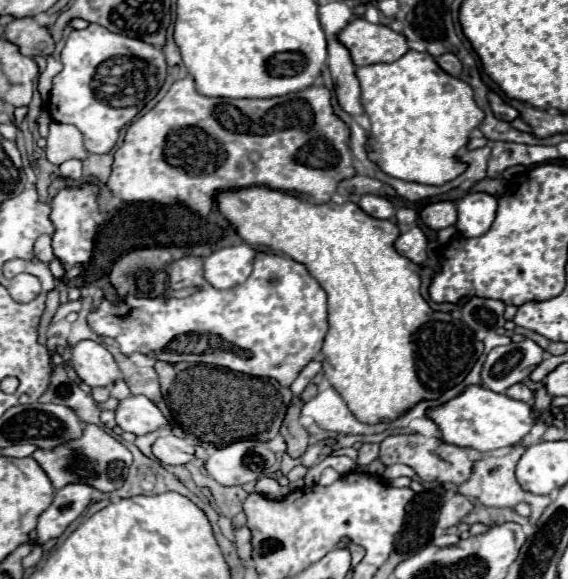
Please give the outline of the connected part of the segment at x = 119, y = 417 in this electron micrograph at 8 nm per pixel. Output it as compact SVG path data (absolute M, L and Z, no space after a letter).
M130 396L120 400L120 406L116 408L116 422L124 432L132 432L136 436L154 432L158 428L172 428L158 406L146 396Z

